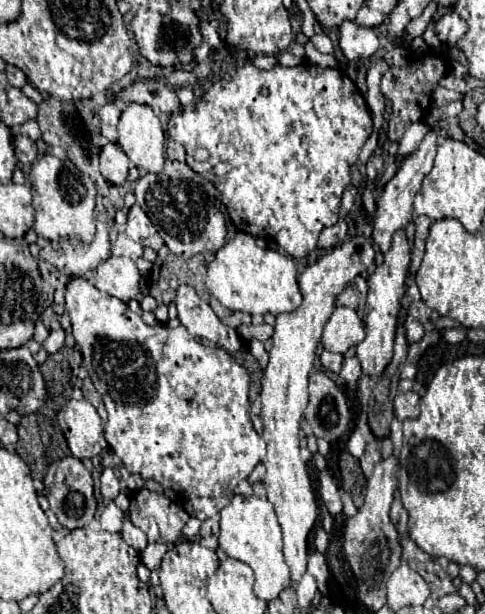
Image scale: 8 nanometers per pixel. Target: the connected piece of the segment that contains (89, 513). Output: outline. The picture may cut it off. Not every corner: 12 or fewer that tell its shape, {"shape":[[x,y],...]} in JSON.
{"shape":[[78,458],[52,462],[44,484],[64,528],[94,518],[92,476]]}

